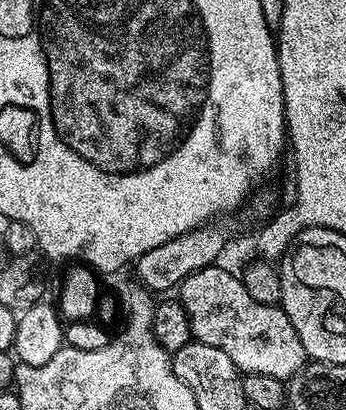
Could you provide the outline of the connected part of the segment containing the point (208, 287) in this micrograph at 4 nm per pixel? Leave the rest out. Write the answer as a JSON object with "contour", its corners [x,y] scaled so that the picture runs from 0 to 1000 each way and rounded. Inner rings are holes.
{"contour":[[[636,651],[587,654],[520,685],[514,734],[546,771],[558,822],[630,846],[697,910],[841,927],[893,876],[873,824],[861,824],[861,805],[850,805],[850,785],[838,785],[806,741],[734,737],[734,727],[711,717],[702,680],[691,671],[668,673]]]}

